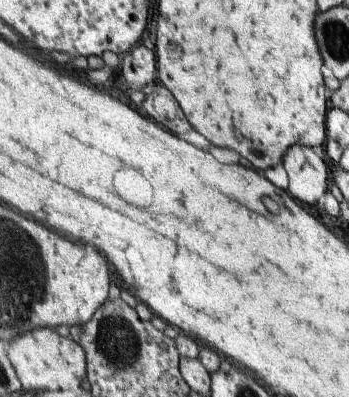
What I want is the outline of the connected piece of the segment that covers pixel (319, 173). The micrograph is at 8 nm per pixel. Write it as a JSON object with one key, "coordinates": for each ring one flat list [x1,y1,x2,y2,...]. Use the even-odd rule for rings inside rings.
{"coordinates":[[289,147,282,163,289,176,288,191,302,205,313,207,328,191,327,166,311,147]]}

